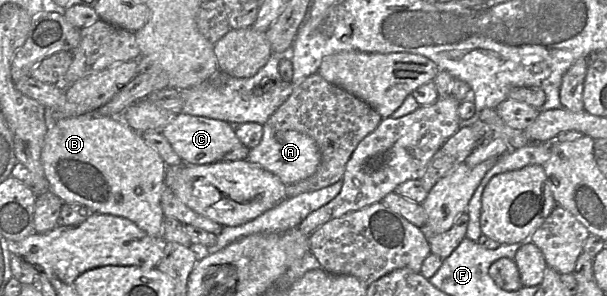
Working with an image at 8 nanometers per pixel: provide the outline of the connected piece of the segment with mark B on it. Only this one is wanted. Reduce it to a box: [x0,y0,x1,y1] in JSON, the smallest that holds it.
[41,114,167,238]

